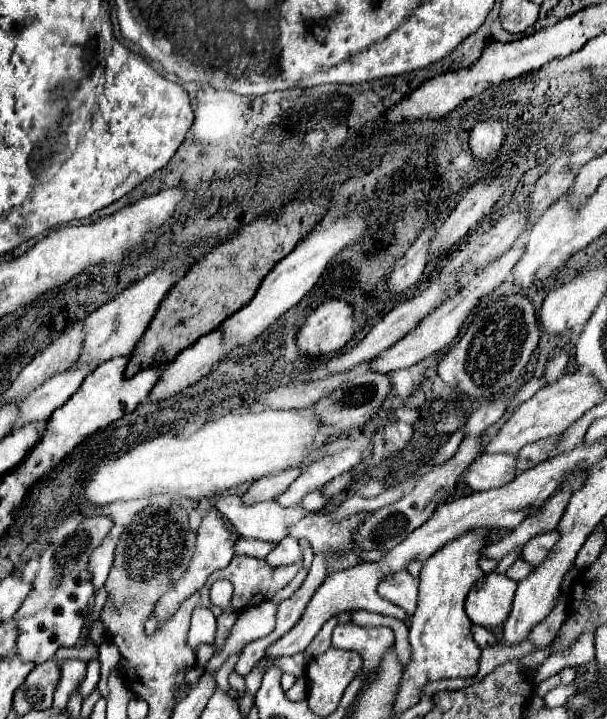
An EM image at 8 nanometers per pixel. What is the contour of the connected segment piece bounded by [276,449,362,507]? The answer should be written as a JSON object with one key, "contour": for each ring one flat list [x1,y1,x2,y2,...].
{"contour":[[342,449,334,455,328,455,320,461,304,467,300,477,282,495,278,495,276,501,284,507,296,505,304,499,306,493,324,487,328,481,342,475,344,471,350,471,360,461,362,461,362,449]]}

